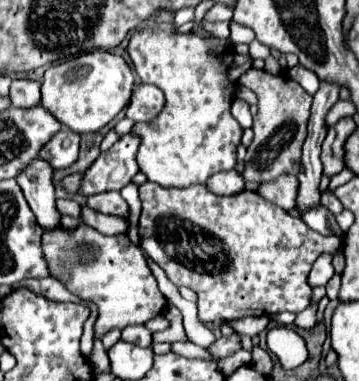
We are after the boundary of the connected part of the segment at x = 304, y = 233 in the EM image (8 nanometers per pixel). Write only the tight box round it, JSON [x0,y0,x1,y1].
[139,182,339,322]

